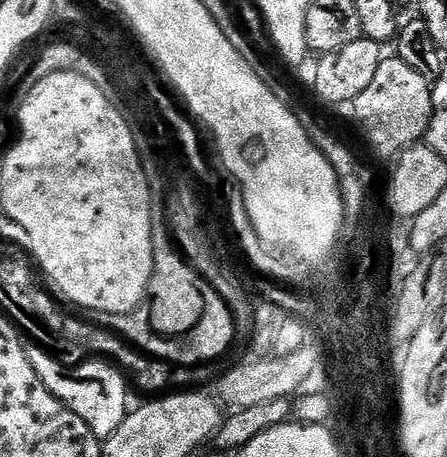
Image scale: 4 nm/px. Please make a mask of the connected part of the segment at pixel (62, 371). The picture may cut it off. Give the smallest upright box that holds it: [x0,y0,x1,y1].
[27,346,129,438]

